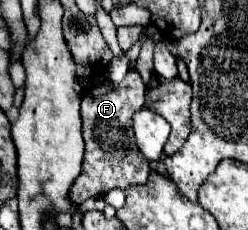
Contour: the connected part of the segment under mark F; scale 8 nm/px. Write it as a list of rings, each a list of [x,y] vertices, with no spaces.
[[[129,71],[117,85],[107,81],[103,85],[93,85],[83,93],[81,117],[83,117],[83,137],[85,137],[85,159],[83,171],[73,181],[69,189],[69,199],[77,205],[89,197],[101,197],[111,189],[125,189],[129,185],[145,183],[149,177],[149,161],[137,149],[135,135],[131,129],[131,117],[145,103],[145,85],[139,73]]]

